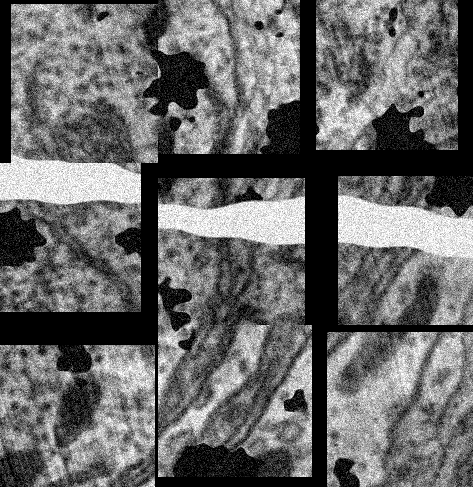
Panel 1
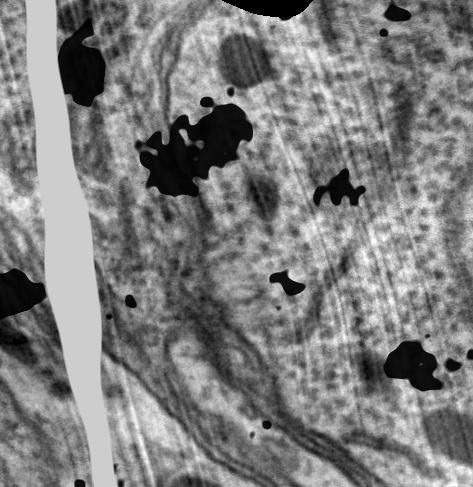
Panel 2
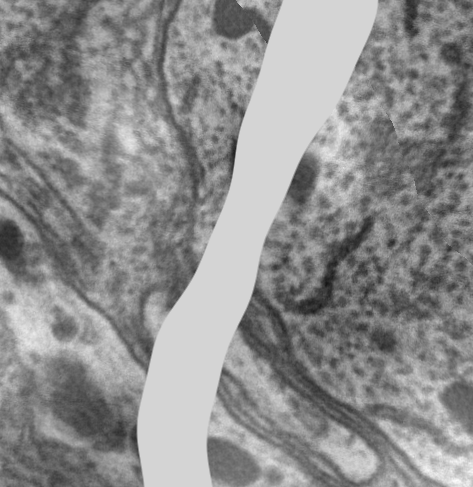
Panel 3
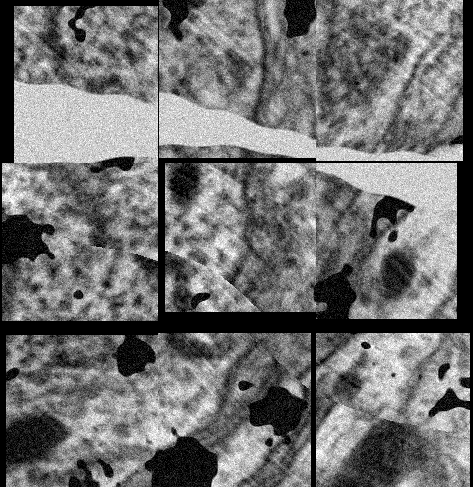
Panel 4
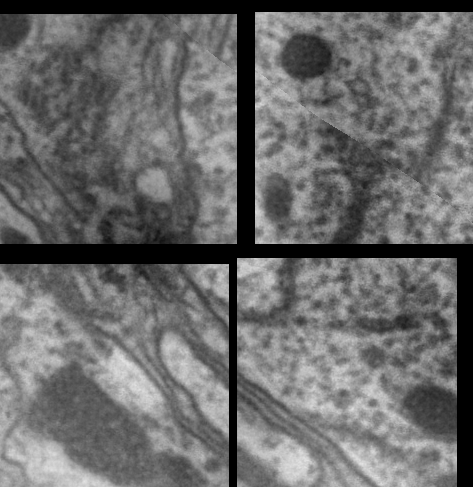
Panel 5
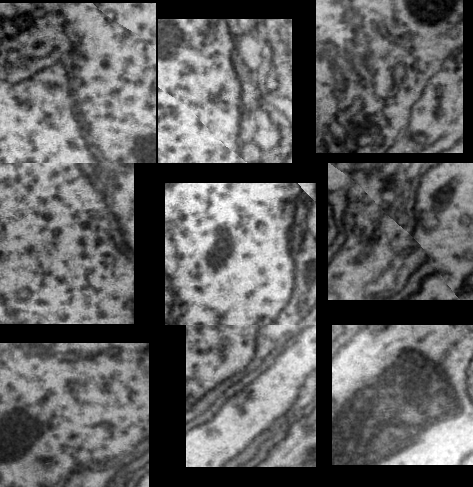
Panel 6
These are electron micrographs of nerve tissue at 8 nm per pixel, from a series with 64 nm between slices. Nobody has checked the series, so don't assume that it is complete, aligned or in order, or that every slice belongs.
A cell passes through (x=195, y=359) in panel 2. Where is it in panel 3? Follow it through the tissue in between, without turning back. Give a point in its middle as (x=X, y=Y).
(x=357, y=462)

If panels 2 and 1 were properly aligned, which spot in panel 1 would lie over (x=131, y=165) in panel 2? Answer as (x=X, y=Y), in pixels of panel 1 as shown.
(x=282, y=93)

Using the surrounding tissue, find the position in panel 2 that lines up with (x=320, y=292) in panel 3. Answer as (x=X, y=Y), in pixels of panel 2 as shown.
(x=306, y=323)

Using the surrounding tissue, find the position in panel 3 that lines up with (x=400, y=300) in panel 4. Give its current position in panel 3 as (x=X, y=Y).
(x=0, y=259)

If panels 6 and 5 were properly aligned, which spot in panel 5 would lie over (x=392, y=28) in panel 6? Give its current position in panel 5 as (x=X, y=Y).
(x=40, y=56)

